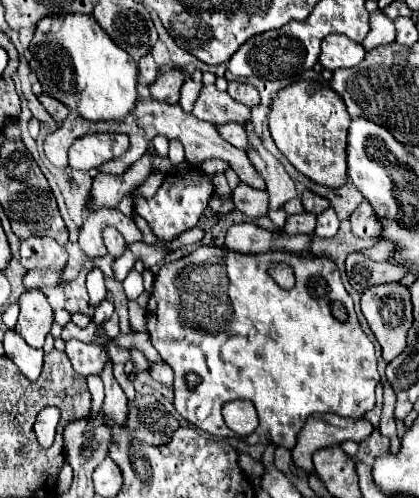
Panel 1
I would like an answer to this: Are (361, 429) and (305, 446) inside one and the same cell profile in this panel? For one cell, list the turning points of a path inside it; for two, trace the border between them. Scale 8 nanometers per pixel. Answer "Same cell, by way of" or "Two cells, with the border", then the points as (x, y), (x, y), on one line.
Same cell, by way of (333, 434)

